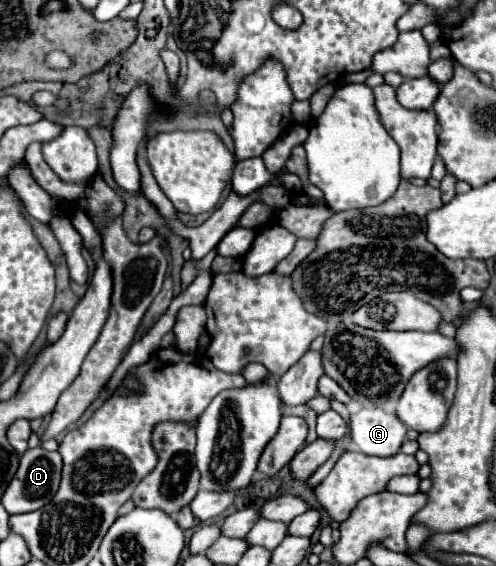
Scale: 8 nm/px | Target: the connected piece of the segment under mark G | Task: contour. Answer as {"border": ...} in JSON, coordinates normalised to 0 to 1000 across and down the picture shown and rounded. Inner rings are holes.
{"border":[[[730,719],[706,733],[710,783],[722,797],[758,807],[798,804],[815,783],[823,754],[798,730],[782,730],[766,719]]]}

